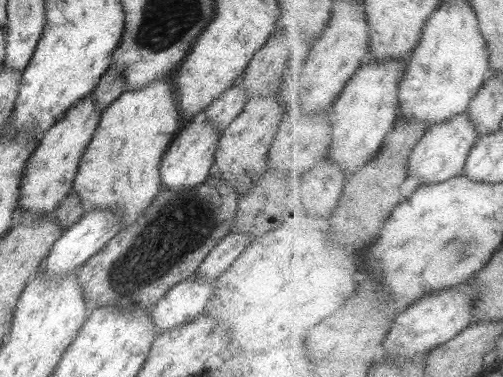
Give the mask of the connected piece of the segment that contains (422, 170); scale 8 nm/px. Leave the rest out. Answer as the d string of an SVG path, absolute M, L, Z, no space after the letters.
M468 113L457 115L444 123L434 124L413 151L412 177L416 177L420 185L424 185L448 181L464 174L469 165L470 154L473 153L480 137L481 131Z

